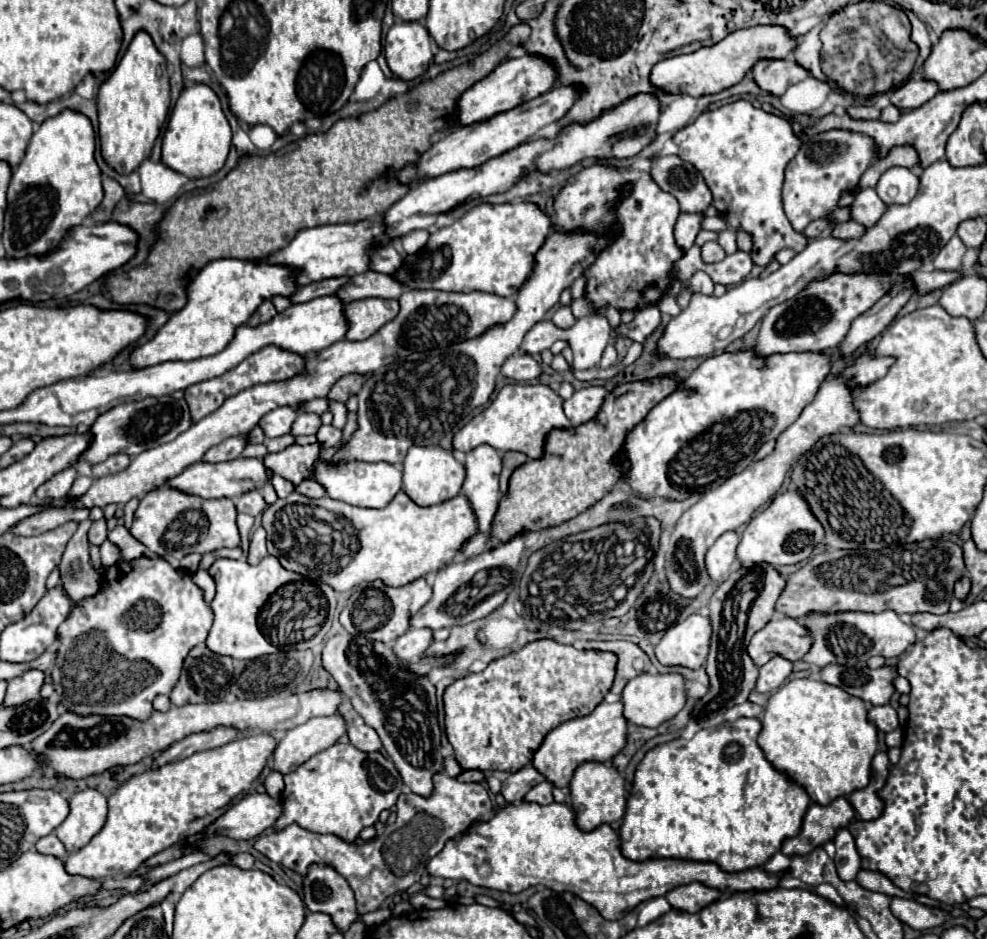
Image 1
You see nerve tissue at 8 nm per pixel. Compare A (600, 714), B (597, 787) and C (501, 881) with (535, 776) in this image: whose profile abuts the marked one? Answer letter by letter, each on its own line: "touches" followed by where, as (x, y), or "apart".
A: touches (539, 771)
B: apart
C: touches (515, 802)

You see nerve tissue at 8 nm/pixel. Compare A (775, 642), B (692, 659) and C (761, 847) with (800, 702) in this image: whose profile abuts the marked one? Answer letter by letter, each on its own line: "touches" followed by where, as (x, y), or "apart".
A: apart
B: apart
C: touches (776, 767)

